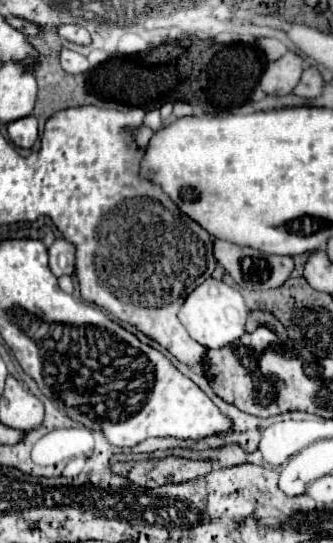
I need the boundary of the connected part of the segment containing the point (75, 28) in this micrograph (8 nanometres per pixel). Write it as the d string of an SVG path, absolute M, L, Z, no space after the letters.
M60 25L58 27L60 37L76 43L76 45L90 45L90 33L82 25Z

